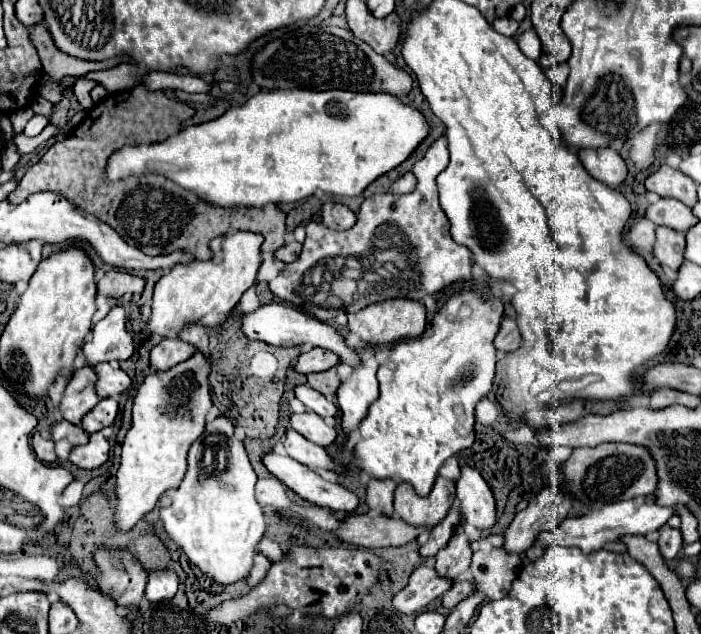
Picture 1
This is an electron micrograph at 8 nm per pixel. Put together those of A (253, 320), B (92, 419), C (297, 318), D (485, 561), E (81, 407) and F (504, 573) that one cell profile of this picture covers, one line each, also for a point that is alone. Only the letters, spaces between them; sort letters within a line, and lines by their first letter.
A C
B
D F
E

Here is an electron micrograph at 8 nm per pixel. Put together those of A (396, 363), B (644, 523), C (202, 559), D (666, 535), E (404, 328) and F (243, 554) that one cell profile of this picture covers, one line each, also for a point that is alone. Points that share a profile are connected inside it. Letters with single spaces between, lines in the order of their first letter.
A
B
C F
D
E

